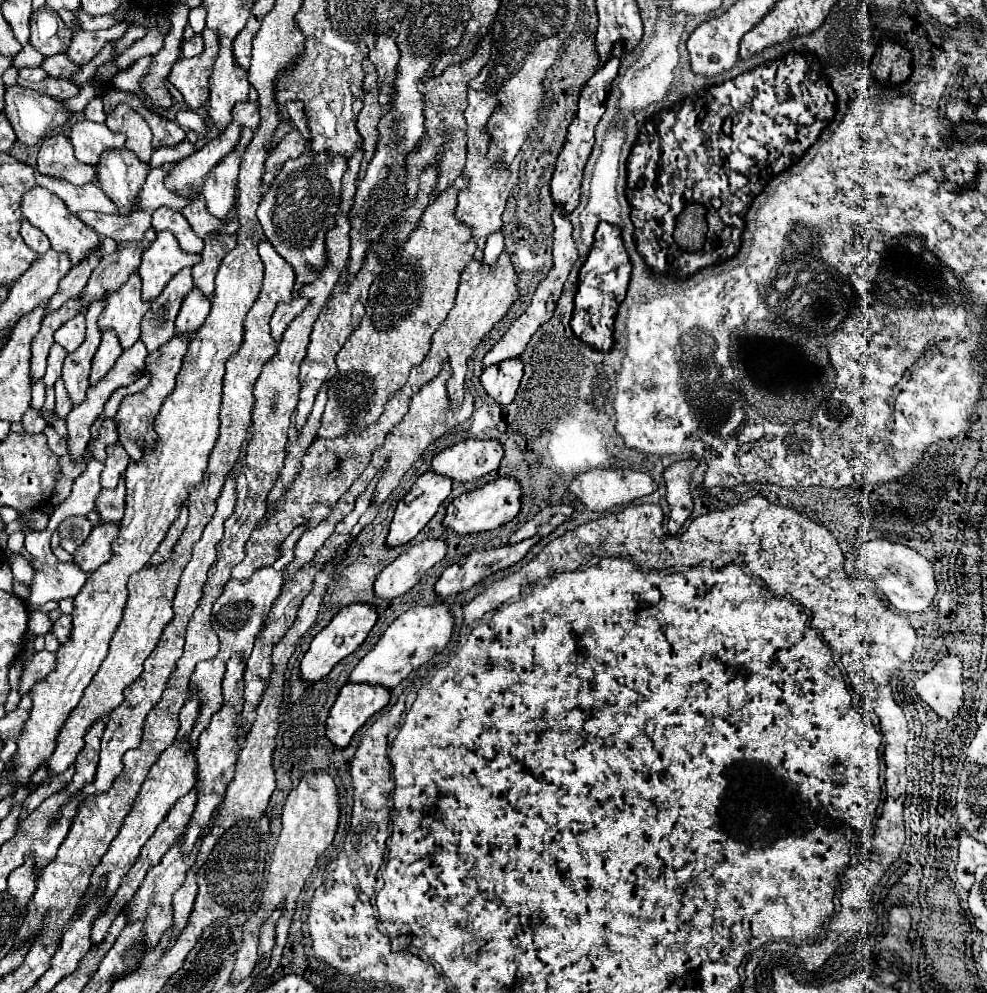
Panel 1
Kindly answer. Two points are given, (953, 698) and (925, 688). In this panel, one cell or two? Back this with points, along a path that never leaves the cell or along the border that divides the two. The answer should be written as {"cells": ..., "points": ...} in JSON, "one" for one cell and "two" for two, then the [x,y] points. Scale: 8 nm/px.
{"cells":"one","points":[[952,697]]}

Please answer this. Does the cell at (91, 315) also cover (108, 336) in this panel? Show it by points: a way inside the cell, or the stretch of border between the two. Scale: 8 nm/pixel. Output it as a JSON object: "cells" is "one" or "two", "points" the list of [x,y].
{"cells":"two","points":[[91,385],[89,377],[92,369],[92,360],[95,356],[95,353],[97,352],[97,349],[99,348],[102,339],[102,332]]}

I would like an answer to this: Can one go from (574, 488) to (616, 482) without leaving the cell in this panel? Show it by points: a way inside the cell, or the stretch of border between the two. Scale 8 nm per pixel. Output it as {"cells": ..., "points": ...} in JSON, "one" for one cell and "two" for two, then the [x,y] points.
{"cells":"one","points":[[576,490],[602,497]]}

